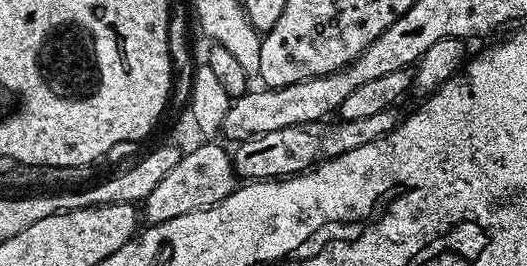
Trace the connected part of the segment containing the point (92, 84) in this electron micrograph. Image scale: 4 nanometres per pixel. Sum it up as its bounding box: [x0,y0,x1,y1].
[34,22,102,102]

